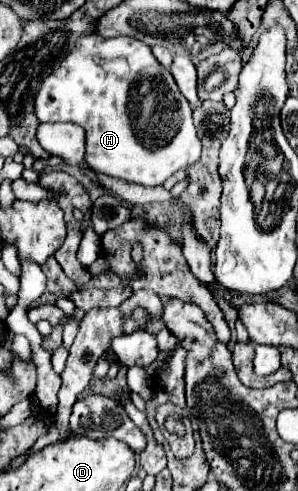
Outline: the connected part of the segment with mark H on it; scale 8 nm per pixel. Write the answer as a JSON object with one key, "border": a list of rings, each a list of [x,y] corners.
{"border":[[[83,35],[77,39],[75,47],[61,59],[59,67],[53,69],[41,83],[41,87],[35,93],[35,115],[39,119],[39,123],[47,123],[47,121],[71,121],[77,123],[85,129],[85,143],[87,143],[87,153],[85,153],[85,163],[99,173],[111,175],[111,177],[119,177],[119,179],[127,179],[129,183],[141,183],[145,187],[155,187],[155,185],[163,185],[167,177],[171,177],[173,173],[177,173],[183,167],[191,167],[199,157],[201,157],[201,139],[197,137],[195,125],[192,118],[192,109],[190,103],[181,94],[178,86],[170,73],[169,69],[161,67],[161,63],[153,57],[151,47],[145,45],[139,39],[133,37],[113,37],[113,39],[103,39],[99,35]]]}

